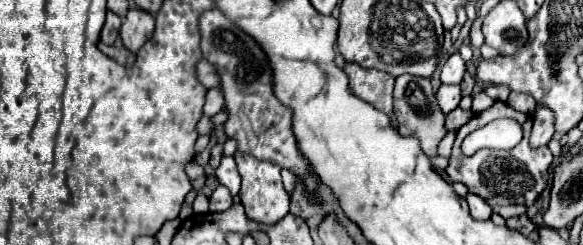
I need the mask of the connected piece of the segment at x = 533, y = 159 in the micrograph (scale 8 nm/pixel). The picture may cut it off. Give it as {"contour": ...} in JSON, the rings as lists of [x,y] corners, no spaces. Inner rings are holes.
{"contour":[[[495,102],[491,108],[475,114],[465,126],[461,126],[457,130],[457,138],[453,144],[453,152],[449,158],[449,166],[447,166],[447,176],[455,182],[463,182],[469,192],[481,196],[483,200],[487,200],[491,206],[493,204],[525,204],[531,206],[537,196],[543,192],[543,188],[547,186],[547,174],[549,174],[549,166],[553,162],[553,154],[549,148],[537,148],[533,150],[529,146],[529,132],[531,132],[531,118],[513,110],[509,104],[505,102]],[[497,118],[515,118],[521,126],[523,126],[523,140],[521,144],[517,144],[513,150],[479,150],[473,156],[465,156],[461,152],[461,142],[463,138],[477,130],[479,126],[485,126]]]}

